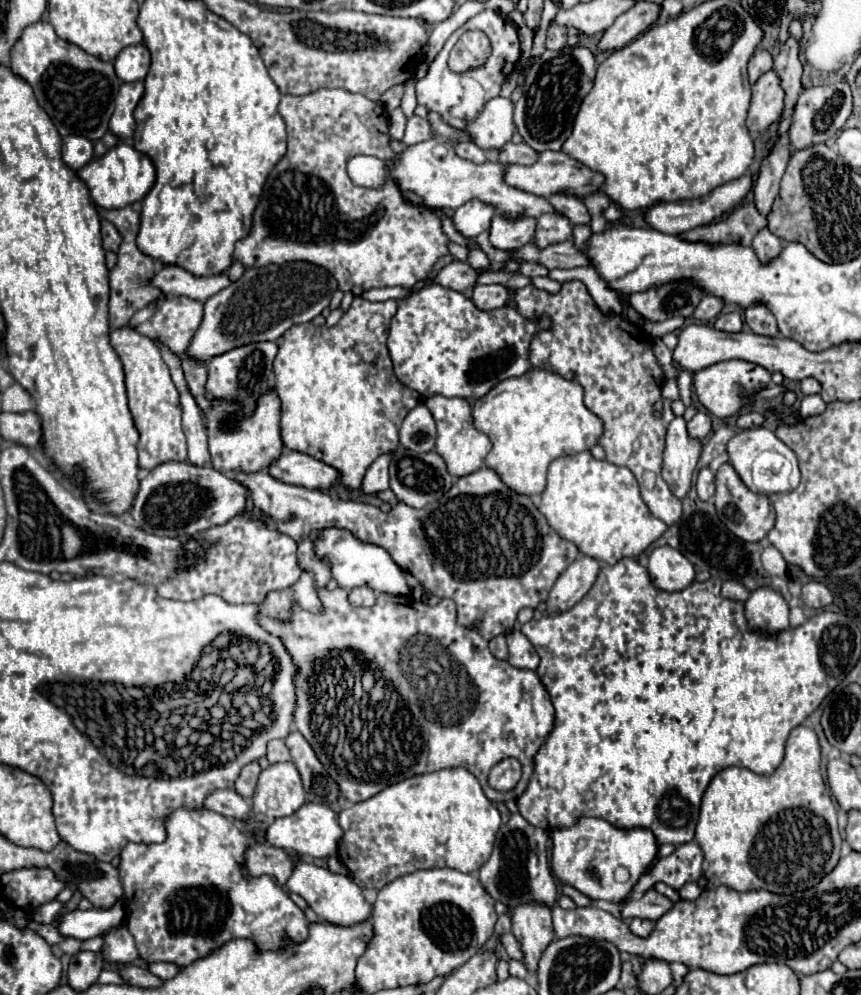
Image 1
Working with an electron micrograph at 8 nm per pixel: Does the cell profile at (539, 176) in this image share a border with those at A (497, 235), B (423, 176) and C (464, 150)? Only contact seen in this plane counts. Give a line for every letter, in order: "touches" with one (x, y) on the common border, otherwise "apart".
A: apart
B: touches (519, 187)
C: apart

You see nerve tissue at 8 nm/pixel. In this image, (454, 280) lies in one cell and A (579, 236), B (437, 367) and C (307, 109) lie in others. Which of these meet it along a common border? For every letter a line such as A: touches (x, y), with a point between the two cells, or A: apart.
A: apart
B: touches (439, 285)
C: touches (418, 281)

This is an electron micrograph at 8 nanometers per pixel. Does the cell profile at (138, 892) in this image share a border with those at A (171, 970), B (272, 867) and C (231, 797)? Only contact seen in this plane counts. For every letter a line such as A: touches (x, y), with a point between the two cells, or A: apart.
A: touches (164, 961)
B: touches (243, 854)
C: touches (221, 815)

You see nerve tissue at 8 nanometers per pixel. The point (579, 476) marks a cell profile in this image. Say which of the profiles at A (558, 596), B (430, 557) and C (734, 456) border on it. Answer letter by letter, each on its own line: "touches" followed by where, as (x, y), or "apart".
A: touches (592, 556)
B: touches (557, 531)
C: apart

